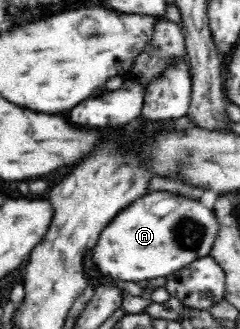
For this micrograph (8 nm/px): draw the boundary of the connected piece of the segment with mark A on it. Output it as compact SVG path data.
M171 191L150 192L106 225L93 248L92 259L100 271L113 280L139 282L166 278L193 261L209 256L219 228L214 208L209 209L201 200Z

